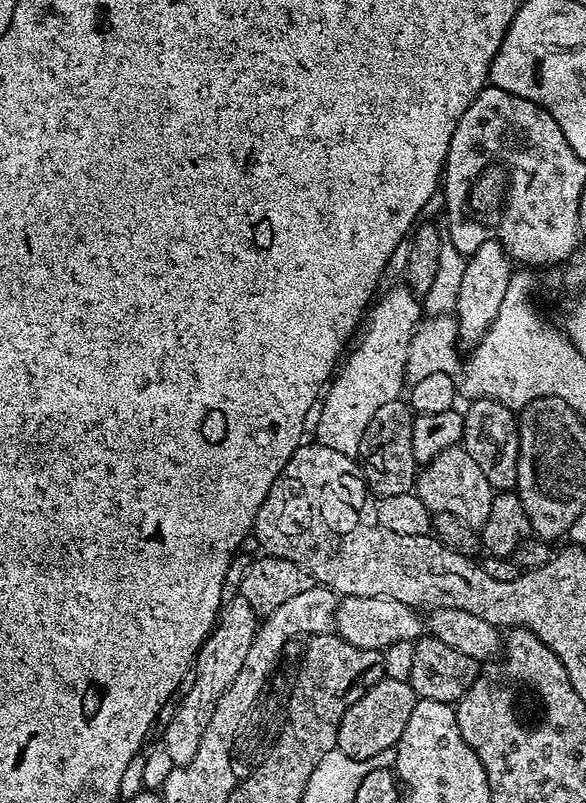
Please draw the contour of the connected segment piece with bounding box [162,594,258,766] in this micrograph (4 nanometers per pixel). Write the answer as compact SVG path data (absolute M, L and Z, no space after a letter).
M238 594L233 595L221 607L220 615L194 661L194 675L187 685L188 693L179 697L180 705L172 716L172 721L164 728L164 744L162 750L170 754L173 765L188 764L198 754L198 746L202 742L202 734L206 734L206 726L210 726L210 718L214 718L216 703L226 694L226 690L238 678L238 670L242 670L242 662L246 662L246 654L250 654L250 646L256 637L258 613Z

